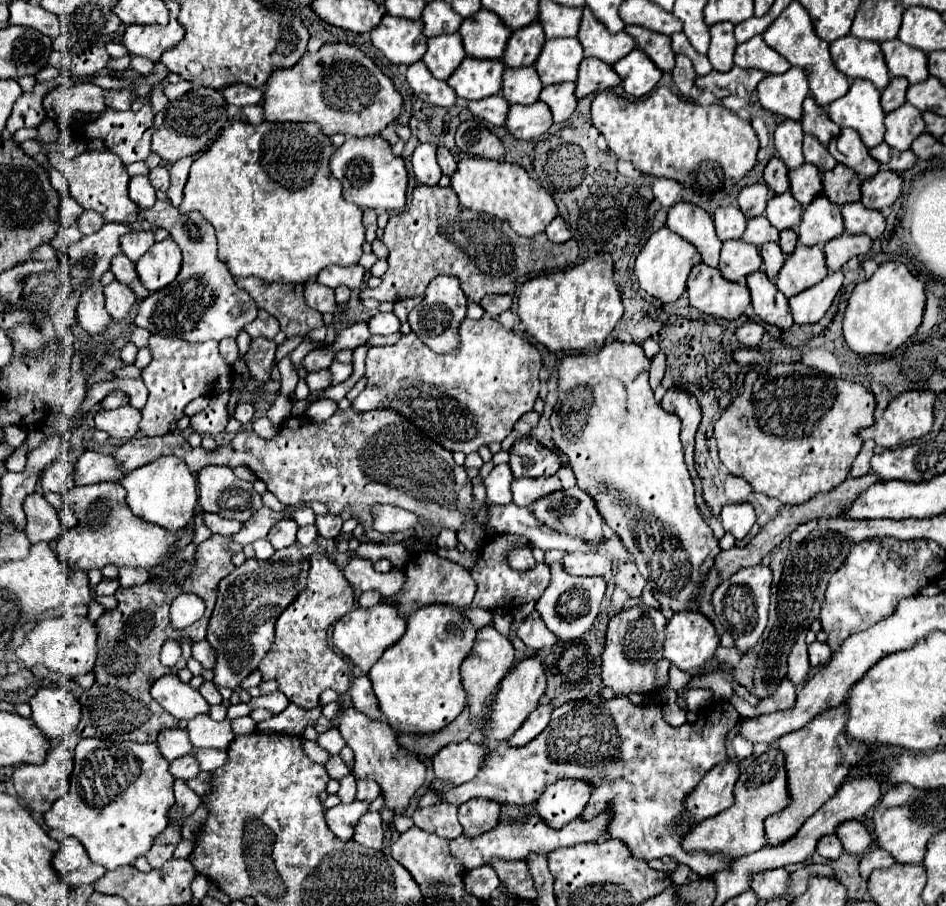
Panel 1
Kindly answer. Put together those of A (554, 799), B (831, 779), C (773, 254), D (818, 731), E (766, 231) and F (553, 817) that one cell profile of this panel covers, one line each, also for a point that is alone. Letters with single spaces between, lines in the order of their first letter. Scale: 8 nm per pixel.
A F
B D
C
E

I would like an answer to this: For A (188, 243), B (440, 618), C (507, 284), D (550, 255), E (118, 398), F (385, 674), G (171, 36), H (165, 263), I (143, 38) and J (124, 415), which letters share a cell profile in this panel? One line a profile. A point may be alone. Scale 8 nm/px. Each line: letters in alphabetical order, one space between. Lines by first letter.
A
B F
C D
E
G I
H
J

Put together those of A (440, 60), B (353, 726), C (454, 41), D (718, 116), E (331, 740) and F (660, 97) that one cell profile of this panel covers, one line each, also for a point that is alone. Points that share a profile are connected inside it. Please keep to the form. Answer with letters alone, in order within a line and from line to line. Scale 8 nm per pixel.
A C
B
D F
E

